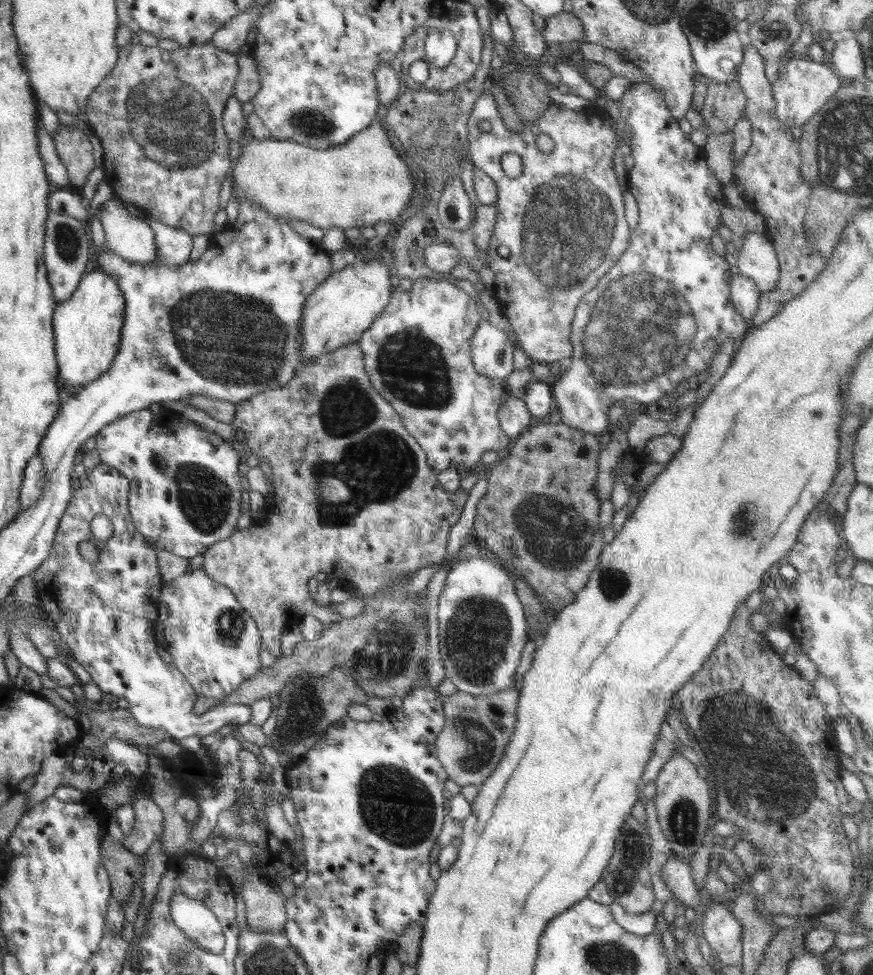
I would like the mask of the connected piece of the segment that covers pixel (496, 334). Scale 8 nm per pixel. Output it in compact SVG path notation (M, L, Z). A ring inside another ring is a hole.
M482 320L470 341L474 370L480 376L502 381L514 371L513 352L516 348L514 336L503 331L497 322Z

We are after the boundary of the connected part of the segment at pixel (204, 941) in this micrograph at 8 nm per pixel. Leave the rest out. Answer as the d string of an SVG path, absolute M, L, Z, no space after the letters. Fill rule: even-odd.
M176 894L170 899L170 914L173 923L190 940L198 942L214 954L220 954L225 947L225 936L217 917L202 903Z

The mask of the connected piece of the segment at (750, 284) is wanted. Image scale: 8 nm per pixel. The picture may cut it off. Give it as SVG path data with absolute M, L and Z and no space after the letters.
M735 273L731 279L729 288L731 303L748 322L751 316L754 316L758 308L758 301L761 295L761 290L758 285L747 276Z

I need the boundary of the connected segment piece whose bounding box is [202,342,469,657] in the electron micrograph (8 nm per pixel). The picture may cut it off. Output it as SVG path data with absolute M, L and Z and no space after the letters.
M357 342L338 348L335 352L324 354L324 357L318 358L312 365L301 368L286 386L256 394L249 400L236 403L235 407L236 416L234 416L232 425L244 434L244 441L250 448L251 454L264 458L271 466L274 496L270 500L272 504L268 506L274 511L265 515L263 522L251 524L244 529L237 529L226 540L212 544L203 554L202 569L212 577L212 580L227 586L234 593L240 606L252 617L252 620L255 620L258 631L261 633L261 646L266 653L270 652L276 657L282 656L280 639L288 630L289 625L292 622L298 622L306 615L318 616L318 612L314 612L314 600L308 593L307 584L308 580L319 572L325 572L329 579L336 577L349 580L357 586L358 594L366 598L368 595L375 595L376 591L382 590L388 583L398 583L404 575L441 562L447 556L446 547L450 529L461 517L461 512L469 498L469 492L463 489L447 492L442 488L436 475L428 466L425 452L414 437L404 429L400 416L396 414L392 405L372 388L370 378L366 375L366 367L364 367L364 354Z

